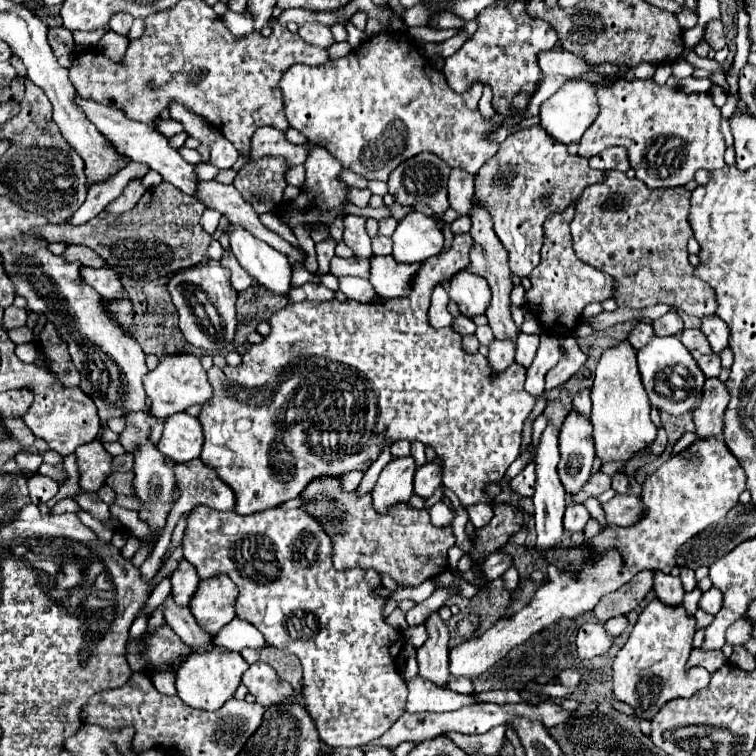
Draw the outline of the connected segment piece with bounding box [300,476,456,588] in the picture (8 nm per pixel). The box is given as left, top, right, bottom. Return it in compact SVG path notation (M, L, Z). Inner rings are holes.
M322 476L314 478L304 492L300 494L302 498L302 510L314 516L326 534L332 540L332 552L334 552L334 568L336 570L348 570L348 568L374 568L378 574L388 574L400 588L412 588L422 584L424 580L438 576L448 568L448 548L456 542L452 526L432 526L430 516L424 508L412 508L406 502L390 506L386 514L380 514L374 504L372 504L372 494L360 496L356 490L346 492L342 488L342 478L340 476Z

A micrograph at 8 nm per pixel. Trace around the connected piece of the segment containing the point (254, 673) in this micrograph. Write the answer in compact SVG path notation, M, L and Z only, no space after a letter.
M254 662L242 676L242 684L256 696L256 702L262 706L280 704L290 698L290 684L284 682L274 668L264 662Z

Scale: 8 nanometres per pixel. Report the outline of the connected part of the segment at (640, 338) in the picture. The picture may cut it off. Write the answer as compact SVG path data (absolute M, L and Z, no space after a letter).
M640 322L640 324L634 326L634 330L630 332L628 340L630 340L630 344L634 344L636 350L640 350L640 348L644 348L644 346L652 340L652 336L654 336L654 328L652 328L650 324L646 324L646 322Z

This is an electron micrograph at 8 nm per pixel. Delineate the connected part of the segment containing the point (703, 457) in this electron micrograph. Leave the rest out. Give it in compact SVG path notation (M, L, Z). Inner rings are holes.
M700 438L680 454L670 456L654 474L642 484L640 500L646 514L632 526L606 526L600 534L582 544L590 554L578 570L558 570L548 566L548 580L536 590L526 608L510 618L498 620L482 636L462 642L450 650L450 674L474 678L496 662L500 662L512 648L524 644L534 634L554 626L562 618L574 620L592 612L598 600L632 580L642 570L662 570L670 574L676 566L676 554L682 544L700 534L708 526L722 520L728 510L738 504L738 496L746 488L746 474L734 454L718 438Z

